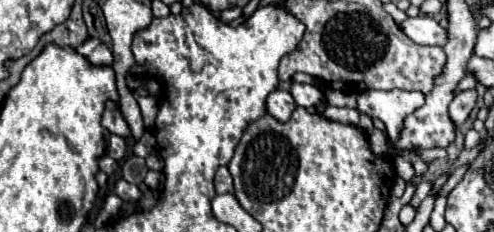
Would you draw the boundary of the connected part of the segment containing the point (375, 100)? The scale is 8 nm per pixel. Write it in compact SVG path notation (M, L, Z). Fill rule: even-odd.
M364 91L358 95L358 111L368 117L380 119L388 131L388 153L390 157L396 151L398 131L402 131L402 123L406 115L412 115L418 107L422 107L424 95L418 91Z

